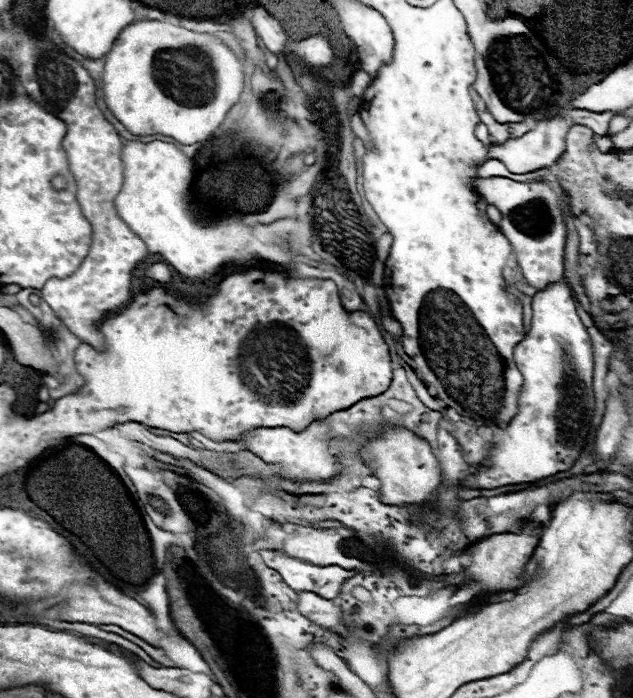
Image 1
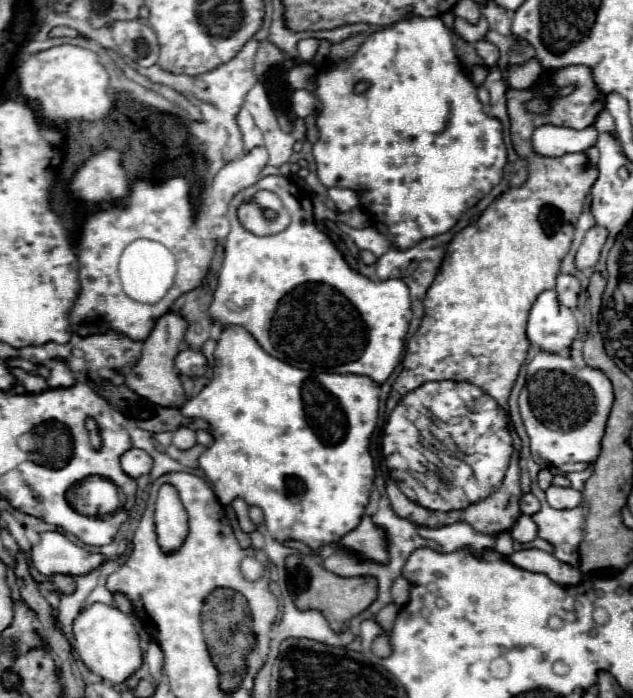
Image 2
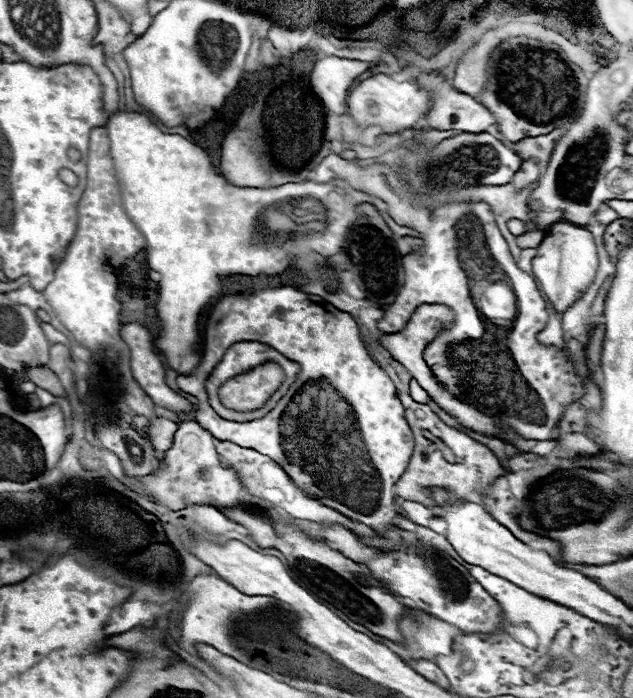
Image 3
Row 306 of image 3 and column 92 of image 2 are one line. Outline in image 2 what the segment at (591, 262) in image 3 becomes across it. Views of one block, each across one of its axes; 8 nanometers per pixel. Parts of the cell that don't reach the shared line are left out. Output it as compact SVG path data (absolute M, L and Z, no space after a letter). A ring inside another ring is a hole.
M60 532L40 534L40 542L30 550L30 560L34 568L44 576L80 576L88 574L104 562L100 554L90 554L86 548L74 544Z

